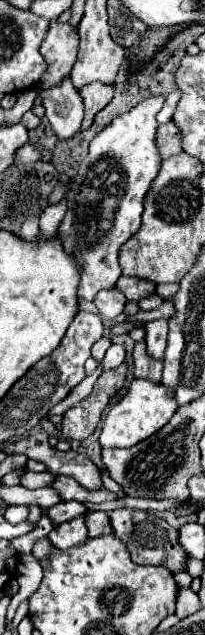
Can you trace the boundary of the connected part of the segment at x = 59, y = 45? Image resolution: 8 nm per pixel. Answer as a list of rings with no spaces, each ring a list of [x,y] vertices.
[[[51,20],[51,30],[41,44],[41,54],[49,64],[47,74],[43,74],[39,80],[41,90],[59,86],[71,74],[71,68],[77,58],[77,48],[77,30],[73,30],[69,24],[59,24],[57,20]]]

